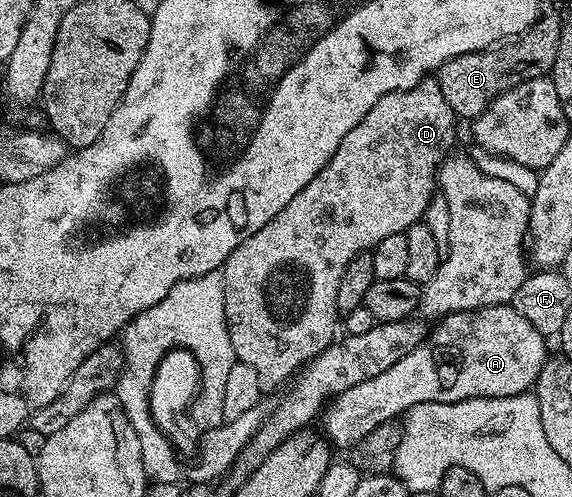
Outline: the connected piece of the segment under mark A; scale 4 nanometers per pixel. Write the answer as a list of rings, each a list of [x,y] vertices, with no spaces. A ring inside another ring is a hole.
[[[511,305],[502,307],[480,307],[477,311],[456,311],[452,315],[443,316],[442,321],[427,332],[423,343],[420,343],[402,361],[390,365],[386,373],[378,373],[370,381],[362,381],[362,385],[354,385],[346,389],[346,393],[336,396],[327,404],[323,412],[324,431],[329,444],[333,448],[350,449],[366,433],[378,429],[378,425],[399,420],[414,405],[423,403],[457,403],[467,399],[485,399],[486,397],[514,397],[531,392],[536,386],[550,352],[546,337],[518,313]]]

